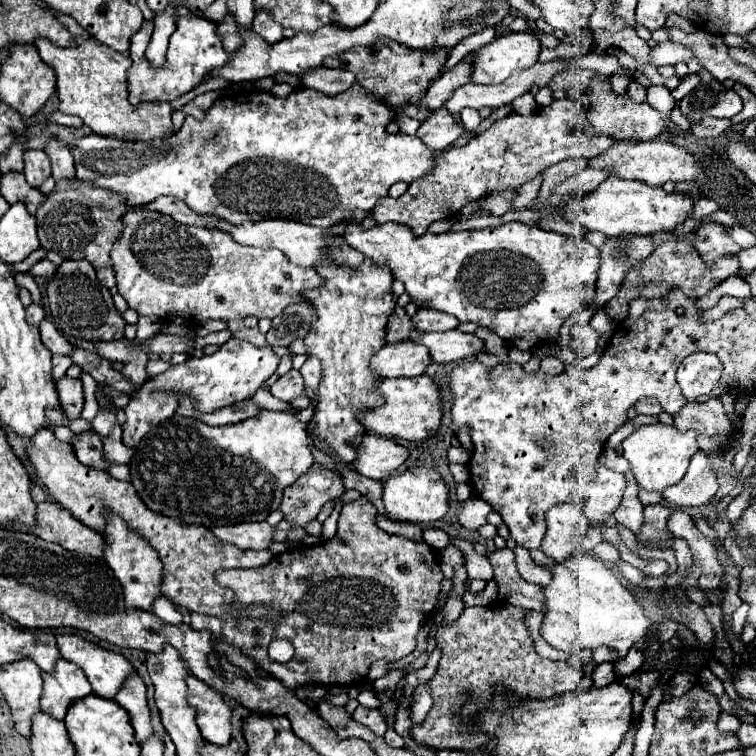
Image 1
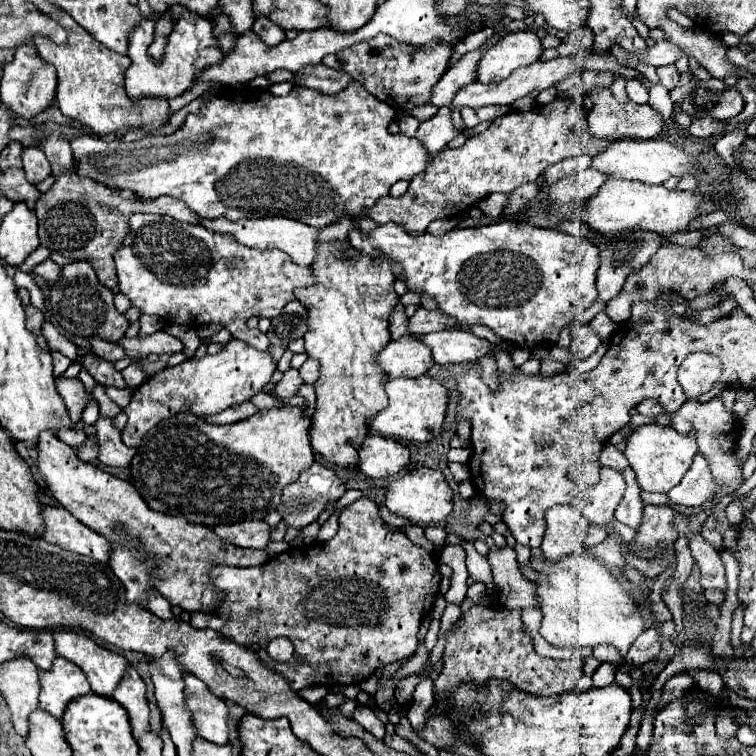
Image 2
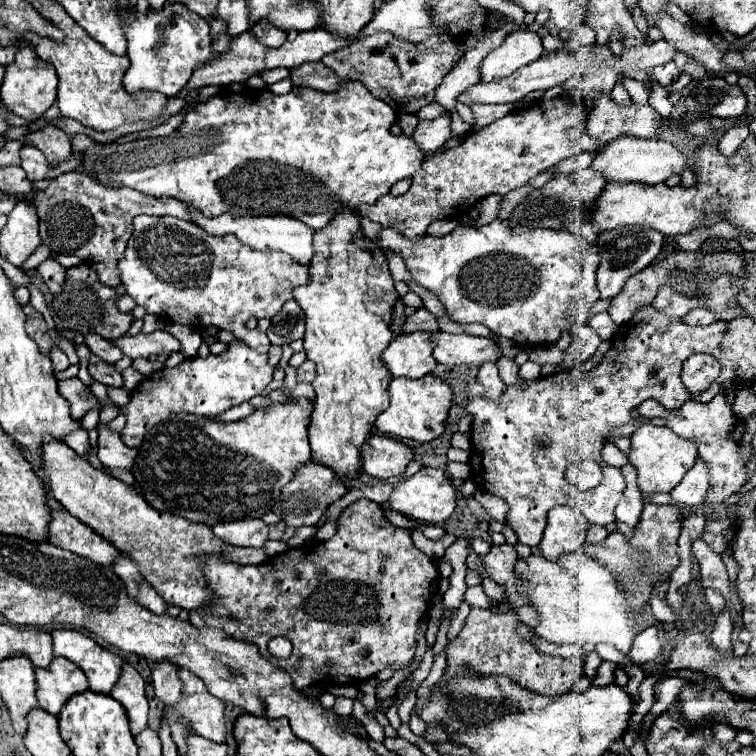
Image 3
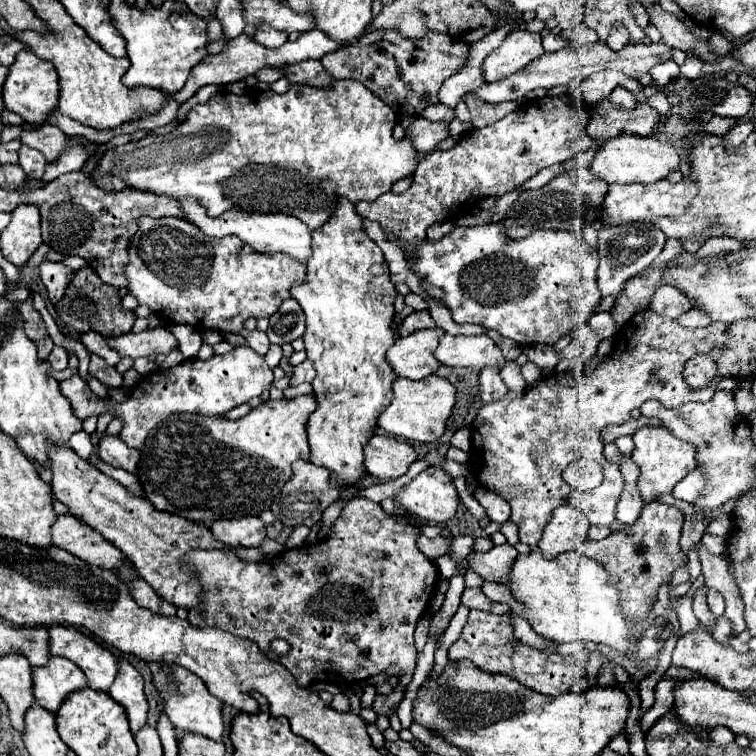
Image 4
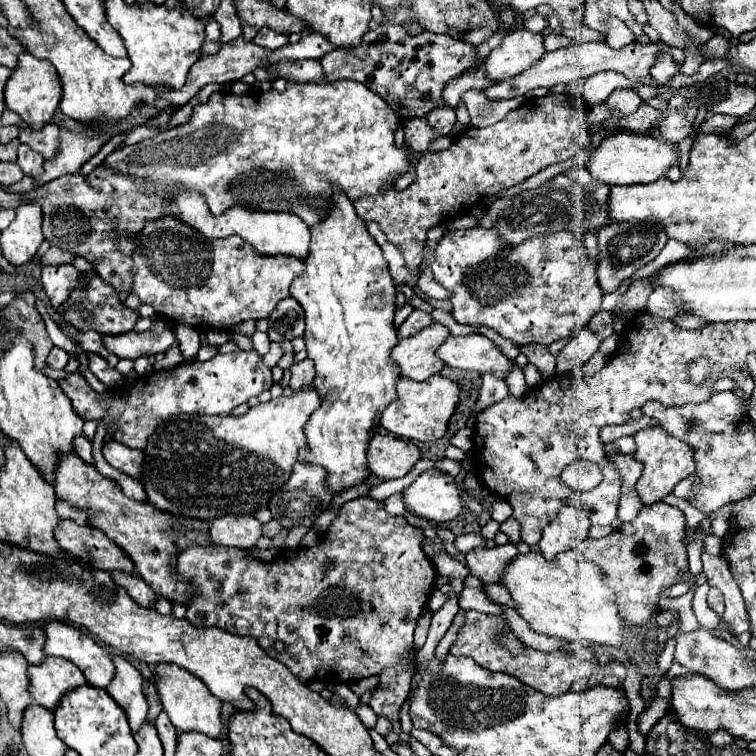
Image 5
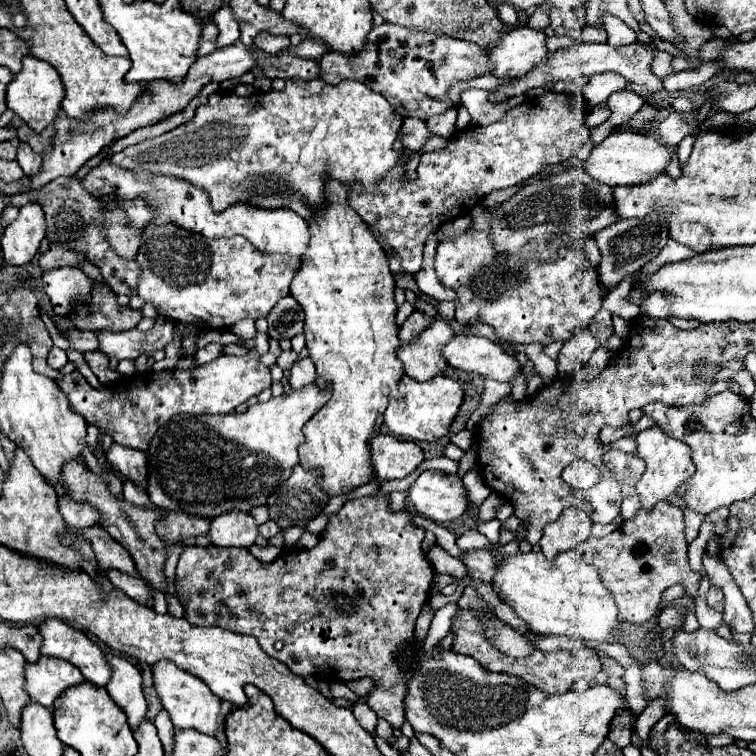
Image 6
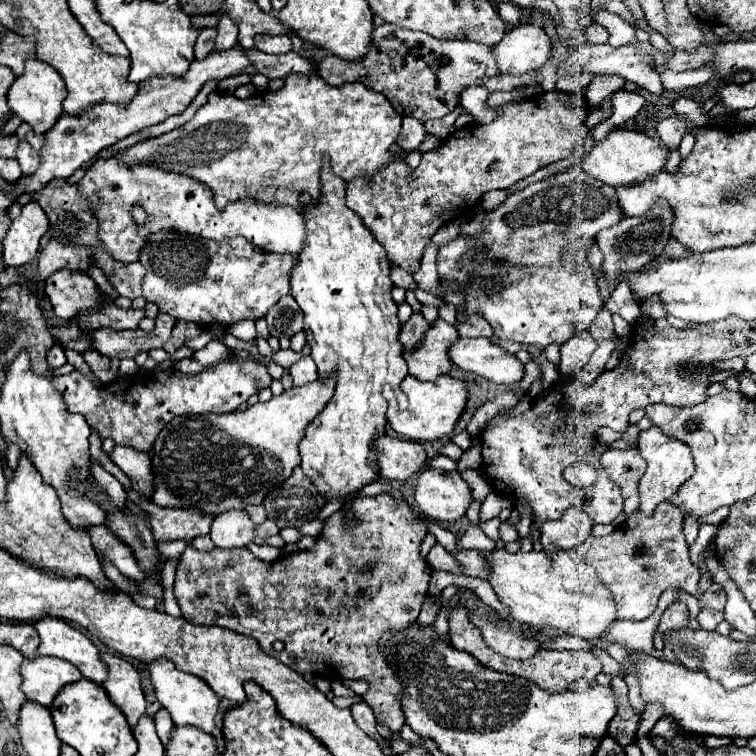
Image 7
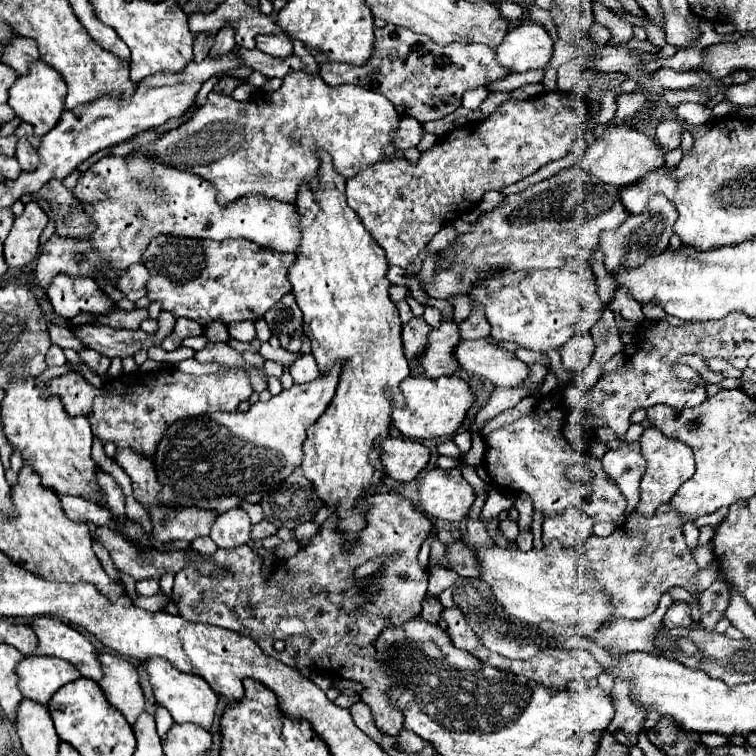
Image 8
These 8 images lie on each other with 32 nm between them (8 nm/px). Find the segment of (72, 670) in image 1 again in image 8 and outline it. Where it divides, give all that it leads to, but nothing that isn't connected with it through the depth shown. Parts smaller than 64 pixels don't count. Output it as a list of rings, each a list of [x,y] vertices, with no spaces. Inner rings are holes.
[[[26,656],[18,666],[16,674],[20,678],[20,692],[40,704],[48,704],[52,694],[60,690],[64,684],[80,678],[76,666],[60,658],[48,656]]]

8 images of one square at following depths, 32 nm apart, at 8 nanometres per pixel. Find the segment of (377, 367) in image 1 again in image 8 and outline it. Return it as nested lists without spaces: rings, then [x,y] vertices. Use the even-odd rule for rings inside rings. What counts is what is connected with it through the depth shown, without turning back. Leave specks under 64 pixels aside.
[[[442,322],[438,330],[430,332],[428,348],[420,356],[420,360],[412,362],[410,368],[422,368],[424,376],[440,378],[440,376],[452,376],[456,370],[460,370],[458,360],[454,358],[454,348],[460,344],[462,336],[456,322]]]

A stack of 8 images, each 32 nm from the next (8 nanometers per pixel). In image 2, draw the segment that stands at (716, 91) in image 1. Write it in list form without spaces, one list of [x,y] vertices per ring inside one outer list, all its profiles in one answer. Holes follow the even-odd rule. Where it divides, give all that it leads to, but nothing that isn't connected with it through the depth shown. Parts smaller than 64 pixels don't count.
[[[710,78],[710,80],[700,80],[698,90],[692,90],[686,94],[682,102],[682,110],[694,118],[718,118],[718,120],[730,120],[736,114],[742,112],[744,108],[744,98],[742,94],[726,86],[724,80]]]

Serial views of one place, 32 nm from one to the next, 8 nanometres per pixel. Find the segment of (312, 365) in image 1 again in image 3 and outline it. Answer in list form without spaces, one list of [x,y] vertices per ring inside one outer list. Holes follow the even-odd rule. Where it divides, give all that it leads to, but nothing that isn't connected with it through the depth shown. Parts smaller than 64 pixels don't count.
[[[306,360],[302,366],[296,368],[296,374],[300,382],[312,382],[316,378],[316,364],[312,360]]]

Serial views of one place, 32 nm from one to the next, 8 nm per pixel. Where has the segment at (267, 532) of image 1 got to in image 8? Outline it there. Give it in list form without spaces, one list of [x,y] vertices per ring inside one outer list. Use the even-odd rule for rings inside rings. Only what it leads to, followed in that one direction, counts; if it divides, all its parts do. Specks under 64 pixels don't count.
[[[234,508],[218,516],[216,524],[212,526],[210,538],[216,542],[218,548],[236,548],[250,542],[250,518],[244,510]]]

